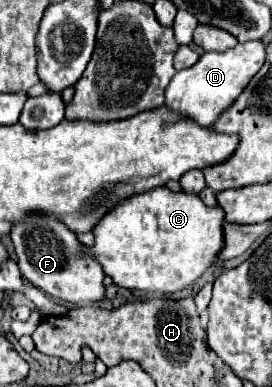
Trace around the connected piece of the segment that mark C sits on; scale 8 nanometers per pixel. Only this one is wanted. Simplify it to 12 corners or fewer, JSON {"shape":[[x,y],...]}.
{"shape":[[160,186],[82,252],[120,288],[172,294],[222,248],[220,206]]}

